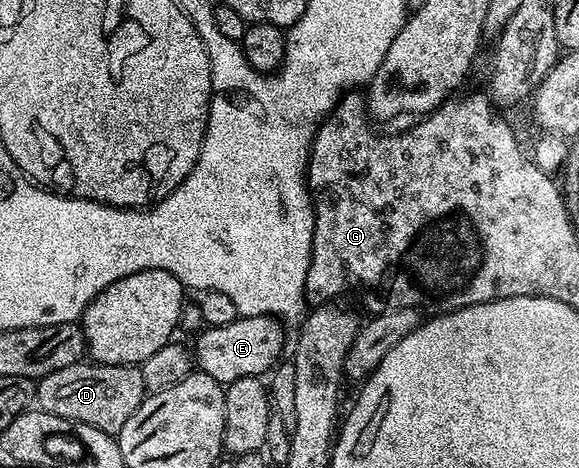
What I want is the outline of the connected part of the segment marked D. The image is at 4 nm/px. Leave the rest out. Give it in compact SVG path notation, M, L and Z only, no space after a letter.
M77 362L43 376L36 385L35 403L41 412L86 422L86 426L98 426L98 430L116 436L130 422L130 414L138 410L145 395L144 379L137 365Z

